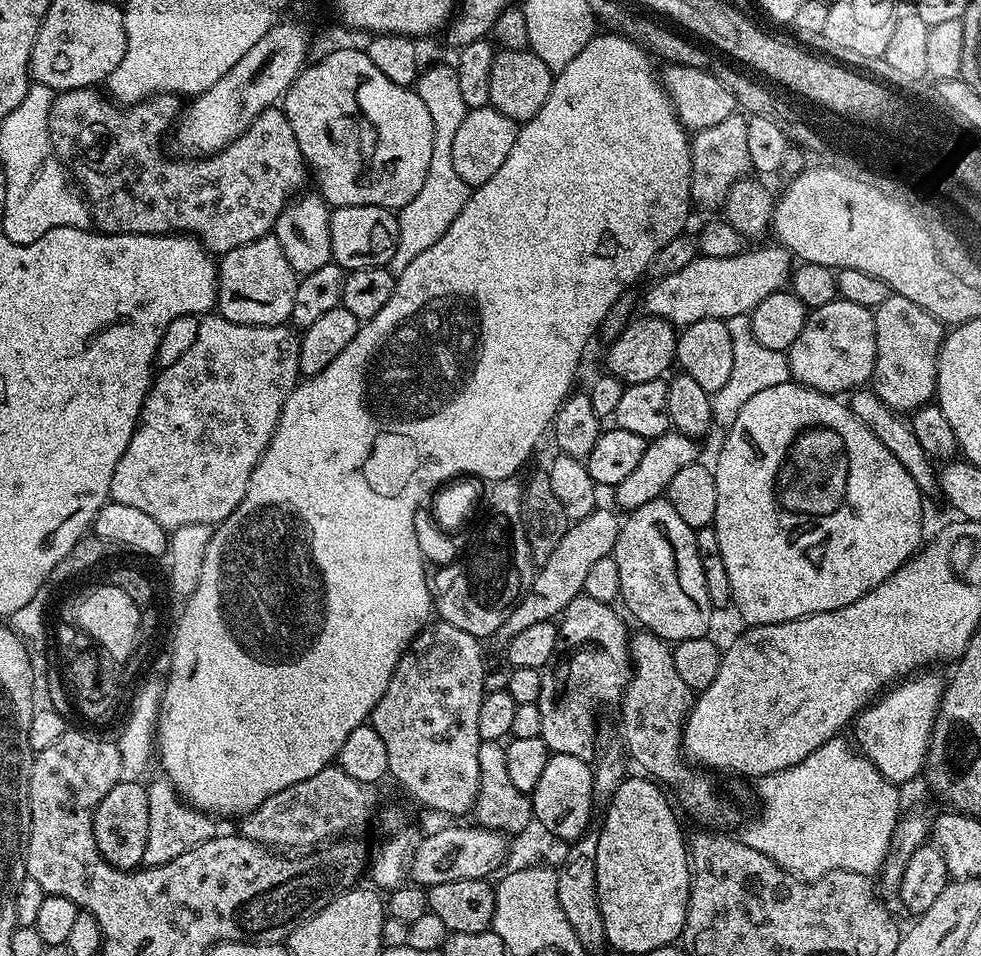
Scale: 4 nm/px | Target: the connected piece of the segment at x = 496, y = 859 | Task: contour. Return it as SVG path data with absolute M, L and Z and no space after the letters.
M479 826L471 827L440 828L437 832L430 833L424 841L421 839L410 861L411 879L429 889L442 882L483 880L491 877L491 872L496 872L508 855L509 841L503 832Z

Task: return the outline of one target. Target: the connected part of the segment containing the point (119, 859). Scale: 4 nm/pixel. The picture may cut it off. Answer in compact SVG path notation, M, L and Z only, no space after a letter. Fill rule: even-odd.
M121 780L116 784L114 790L110 790L102 802L98 802L92 814L92 833L106 863L125 870L139 869L146 854L146 834L150 834L147 787L135 780Z

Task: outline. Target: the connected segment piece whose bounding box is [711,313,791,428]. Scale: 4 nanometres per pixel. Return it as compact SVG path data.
M749 313L730 317L725 321L730 331L730 338L734 342L734 363L730 372L729 381L721 390L713 393L712 418L713 423L721 428L732 425L742 406L761 390L770 389L772 386L787 383L791 379L791 372L787 355L780 351L767 349L753 337L751 315Z

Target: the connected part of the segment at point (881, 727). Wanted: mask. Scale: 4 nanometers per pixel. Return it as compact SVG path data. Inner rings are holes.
M930 673L905 678L889 687L879 699L856 715L851 729L851 739L854 744L856 739L855 747L860 755L866 757L887 780L897 786L904 786L907 780L915 776L917 779L921 775L928 753L928 743L945 685L943 679L939 680Z

